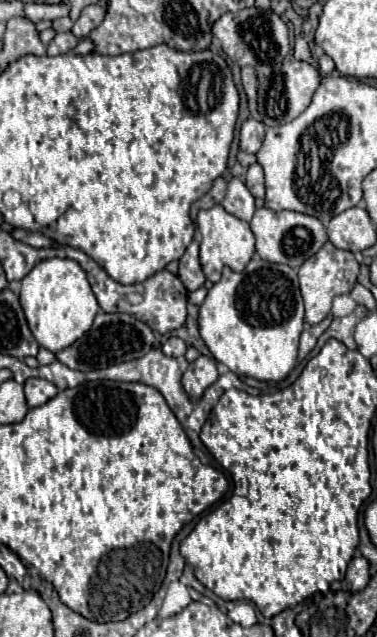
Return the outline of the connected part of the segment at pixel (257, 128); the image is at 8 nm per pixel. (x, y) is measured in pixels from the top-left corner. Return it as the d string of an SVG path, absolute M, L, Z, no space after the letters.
M247 119L241 125L241 139L239 139L239 147L245 153L257 153L261 143L265 137L265 127L261 121L255 119Z

